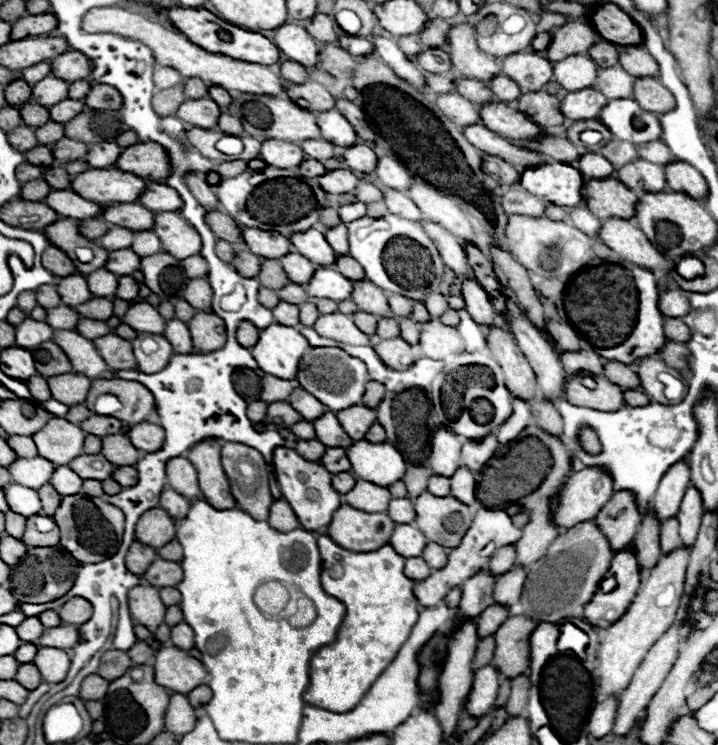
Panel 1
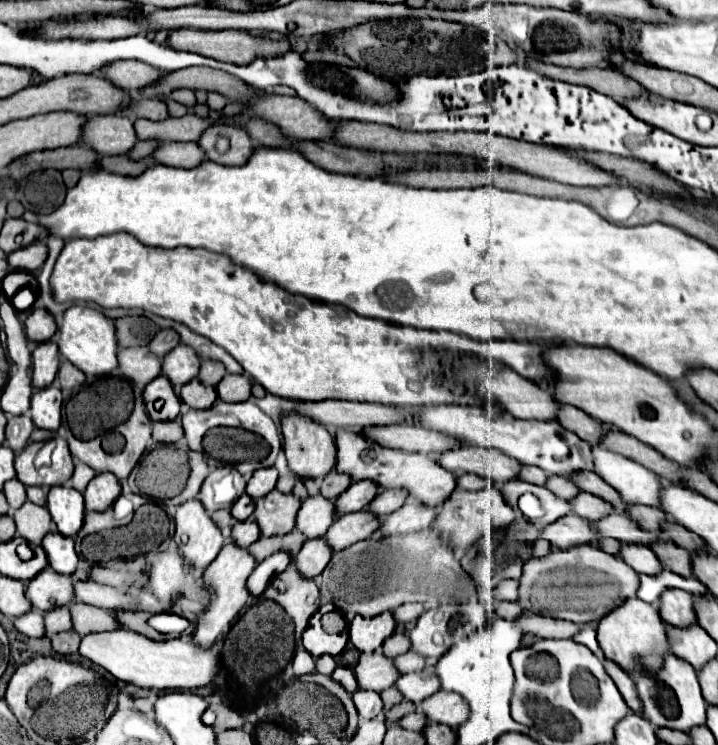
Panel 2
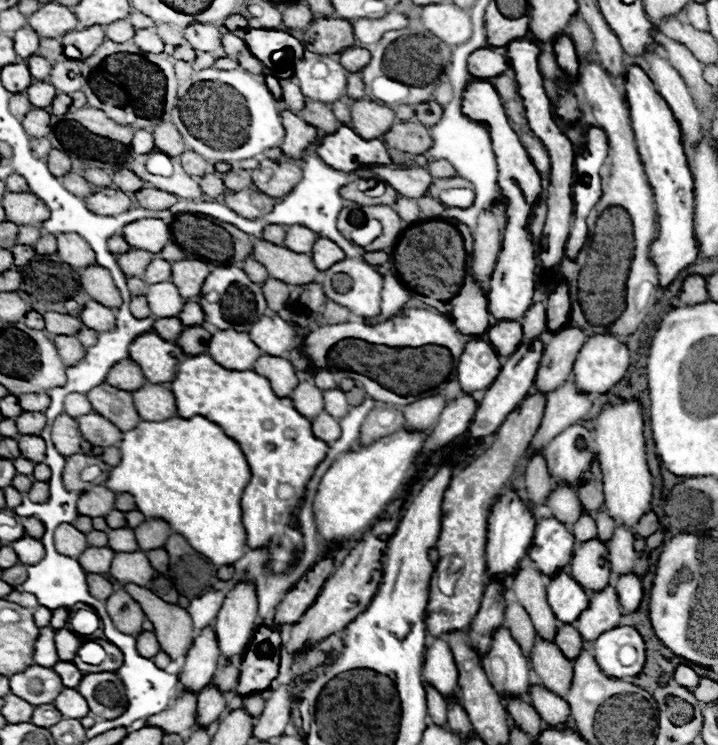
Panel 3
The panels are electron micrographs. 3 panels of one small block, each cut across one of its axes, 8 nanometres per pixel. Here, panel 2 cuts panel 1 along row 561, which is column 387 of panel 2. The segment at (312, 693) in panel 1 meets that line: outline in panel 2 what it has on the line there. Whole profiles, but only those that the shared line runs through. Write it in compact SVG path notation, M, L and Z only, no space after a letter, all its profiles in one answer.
M110 234L98 236L94 240L76 238L68 240L56 260L54 272L50 276L50 286L56 302L94 302L102 308L140 308L156 316L182 322L192 332L206 336L216 346L224 348L254 382L262 384L270 394L290 400L354 400L354 402L378 402L394 406L424 406L424 404L481 404L465 384L444 384L438 374L442 370L440 356L428 354L452 352L454 356L474 354L488 360L502 362L516 370L528 380L540 376L550 380L550 370L542 364L540 350L536 342L476 342L460 334L418 330L408 326L398 326L378 318L364 318L356 312L328 302L314 302L298 294L290 294L270 282L258 280L246 268L234 264L222 254L214 254L202 248L150 248L140 244L130 234Z

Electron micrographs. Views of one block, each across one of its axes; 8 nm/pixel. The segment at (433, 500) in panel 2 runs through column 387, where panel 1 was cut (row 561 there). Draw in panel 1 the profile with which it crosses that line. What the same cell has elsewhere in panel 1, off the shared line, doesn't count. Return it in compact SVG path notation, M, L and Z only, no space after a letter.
M486 508L478 510L476 516L474 516L474 522L472 522L472 526L468 528L468 532L464 534L460 546L452 548L452 552L448 554L448 564L446 564L444 568L440 568L440 570L434 570L426 580L416 582L414 594L416 594L418 602L420 602L420 606L426 606L426 608L436 606L440 600L444 600L444 596L446 596L454 586L462 586L462 584L464 584L470 576L474 576L480 568L486 568L486 566L488 566L488 560L490 560L490 556L482 554L486 546L492 546L492 548L496 550L496 548L502 548L502 546L508 546L508 544L518 542L520 536L522 536L520 528L516 528L516 526L512 524L512 520L510 520L510 516L508 516L506 512L502 512L502 510L494 512L494 510L486 510Z

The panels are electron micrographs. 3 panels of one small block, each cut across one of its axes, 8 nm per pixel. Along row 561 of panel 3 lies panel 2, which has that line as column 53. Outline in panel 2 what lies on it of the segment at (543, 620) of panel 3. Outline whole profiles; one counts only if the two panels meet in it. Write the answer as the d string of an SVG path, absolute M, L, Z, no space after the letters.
M24 502L12 516L16 522L18 536L22 536L28 544L38 546L42 542L42 536L46 536L46 532L54 530L50 514L46 512L46 506Z

